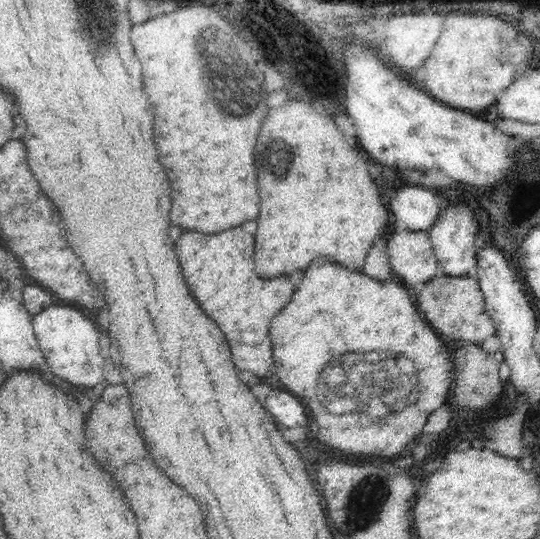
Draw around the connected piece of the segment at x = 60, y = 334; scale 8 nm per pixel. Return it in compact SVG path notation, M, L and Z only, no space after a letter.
M23 287L26 310L32 315L32 326L41 351L51 372L58 379L79 388L92 388L103 381L103 369L107 358L99 352L101 333L97 324L92 323L80 310L66 306L53 306L53 296L43 287Z

